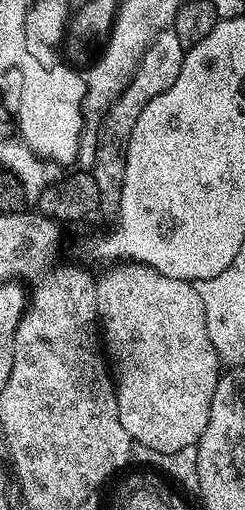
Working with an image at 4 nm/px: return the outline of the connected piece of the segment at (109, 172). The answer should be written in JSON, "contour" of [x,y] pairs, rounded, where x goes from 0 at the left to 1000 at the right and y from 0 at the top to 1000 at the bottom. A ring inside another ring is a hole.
{"contour":[[[673,59],[645,65],[620,88],[592,98],[588,112],[571,116],[571,127],[555,131],[555,143],[539,147],[506,182],[437,206],[441,222],[408,243],[408,276],[392,282],[392,316],[367,324],[371,341],[400,357],[412,402],[429,410],[469,410],[490,398],[490,375],[522,316],[522,275],[580,225],[580,216],[596,216],[596,208],[612,208],[612,200],[629,200],[645,184],[710,169],[710,159],[743,137],[755,100],[759,90],[727,82],[718,63]]]}

